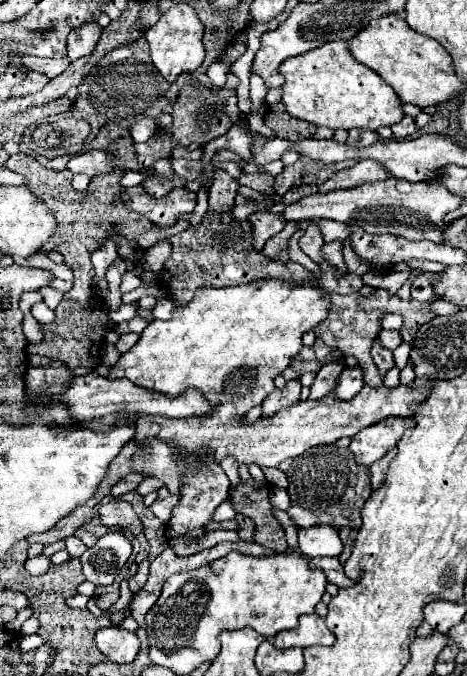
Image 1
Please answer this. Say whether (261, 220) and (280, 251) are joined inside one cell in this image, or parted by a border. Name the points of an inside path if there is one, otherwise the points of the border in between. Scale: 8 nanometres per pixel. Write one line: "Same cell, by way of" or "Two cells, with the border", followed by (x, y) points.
Two cells, with the border (262, 251), (264, 245), (272, 237), (280, 233), (287, 222)

